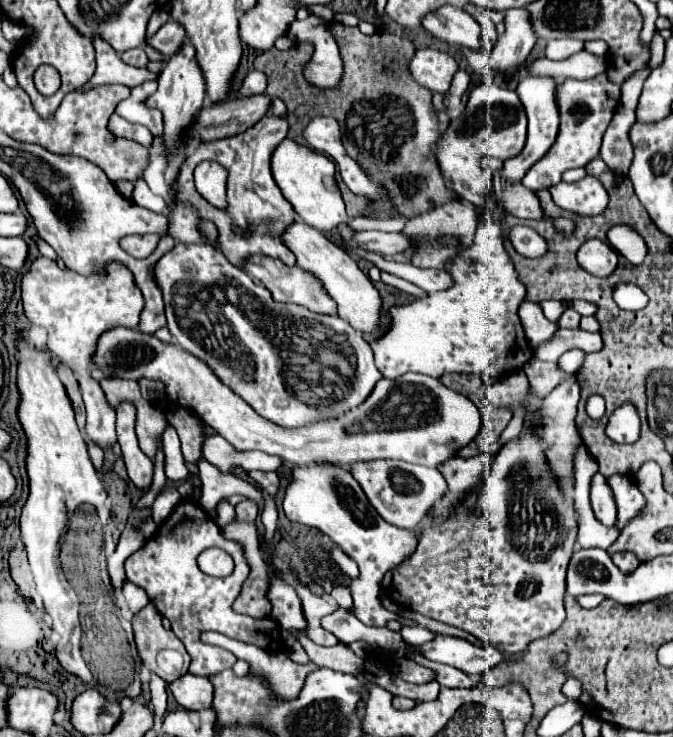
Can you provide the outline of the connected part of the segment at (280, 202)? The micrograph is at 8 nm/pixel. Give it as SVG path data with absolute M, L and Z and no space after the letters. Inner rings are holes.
M272 116L272 118L262 118L254 128L248 128L246 132L230 136L230 138L220 138L220 140L212 140L212 142L196 140L188 158L184 160L184 164L180 168L176 186L180 190L180 200L188 202L190 206L196 206L198 216L192 214L192 210L184 210L182 206L170 206L172 238L176 238L180 242L200 244L206 238L202 236L198 224L200 224L200 220L210 220L216 224L216 230L218 230L216 246L220 252L222 250L226 252L226 258L232 264L240 264L250 254L266 254L270 258L278 258L286 266L294 266L294 254L276 236L284 234L284 230L294 222L296 214L292 210L292 204L288 204L286 198L280 196L280 188L276 186L272 172L270 172L270 156L274 152L274 146L278 146L286 138L286 132L288 132L286 118ZM202 160L214 160L228 170L228 180L226 180L228 206L226 208L216 208L198 194L192 172ZM256 226L266 226L274 236L268 232L260 234L256 230Z

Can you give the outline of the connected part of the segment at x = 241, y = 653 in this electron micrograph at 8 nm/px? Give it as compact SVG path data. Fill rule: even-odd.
M202 632L200 642L220 646L220 648L232 652L238 660L246 660L246 662L250 664L250 674L252 674L252 676L262 676L262 678L266 680L270 692L276 694L276 698L280 698L280 700L296 700L298 694L300 694L300 690L302 690L302 686L304 686L306 676L308 676L310 672L314 672L314 670L320 668L320 666L316 666L314 662L298 664L298 662L290 660L290 658L284 656L284 654L268 654L266 650L260 650L260 648L256 648L256 646L252 646L252 644L244 644L244 642L232 640L232 638L228 638L228 636L216 634L216 632Z

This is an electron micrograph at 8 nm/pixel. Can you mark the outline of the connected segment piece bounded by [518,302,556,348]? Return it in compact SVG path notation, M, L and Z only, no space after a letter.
M524 302L520 306L518 314L520 314L520 320L524 324L524 330L526 330L526 336L528 336L528 342L530 342L532 348L538 348L556 330L556 324L552 324L542 314L542 308L540 308L538 302Z

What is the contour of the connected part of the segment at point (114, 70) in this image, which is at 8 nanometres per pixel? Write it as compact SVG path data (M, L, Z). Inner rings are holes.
M100 36L92 38L94 50L96 50L96 62L98 62L98 70L94 74L94 78L82 86L80 90L88 90L92 86L98 84L126 84L130 88L146 82L146 80L156 80L158 74L150 72L148 68L132 68L128 64L124 64L118 56L118 52Z

